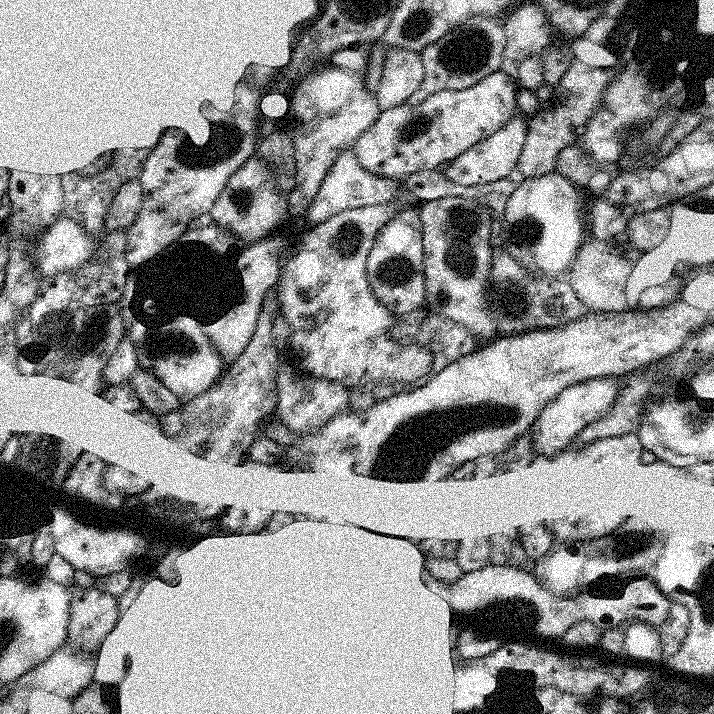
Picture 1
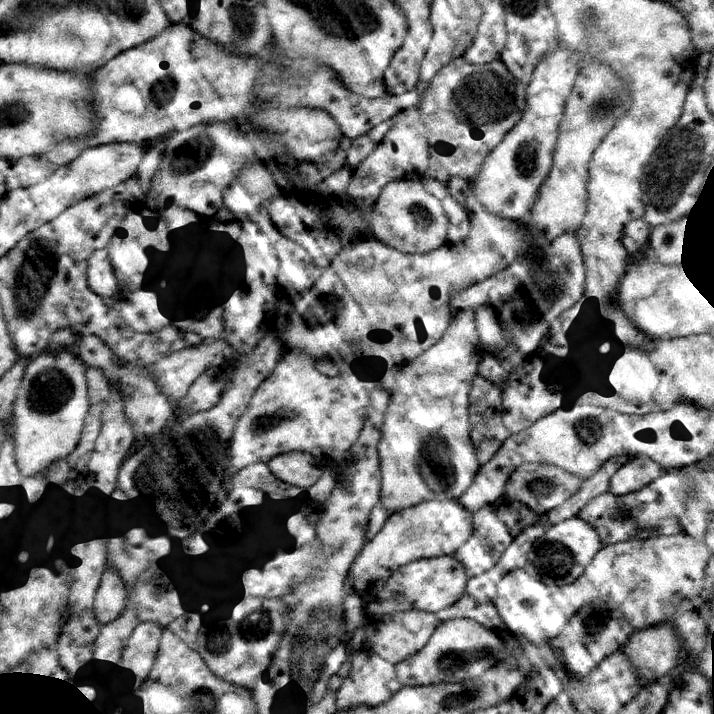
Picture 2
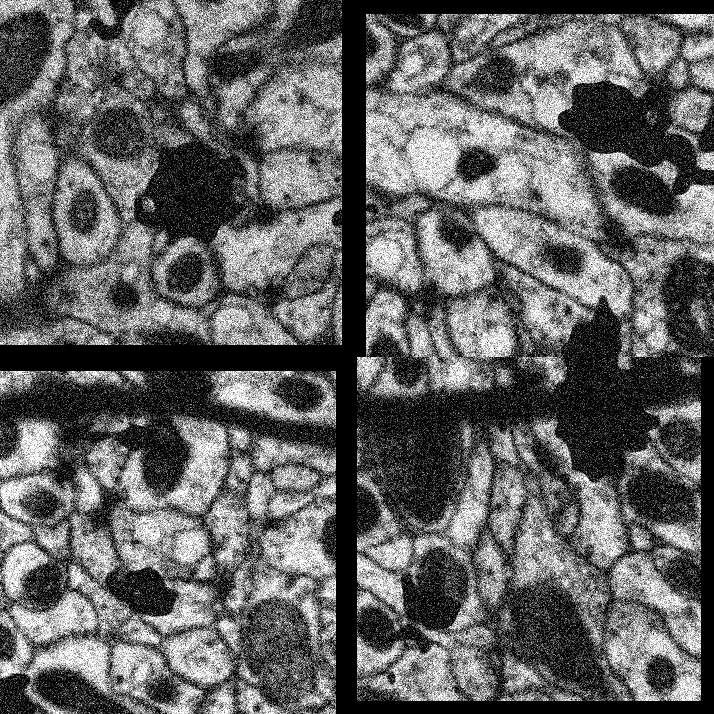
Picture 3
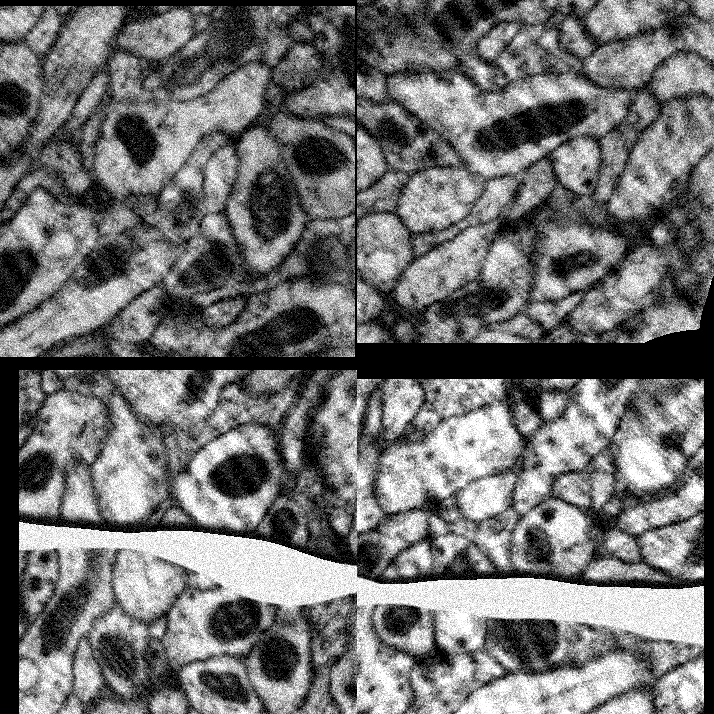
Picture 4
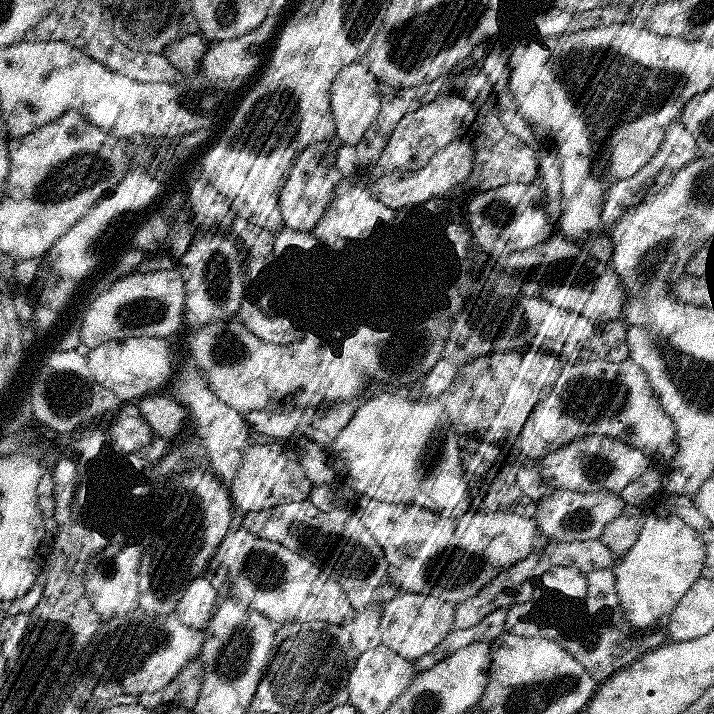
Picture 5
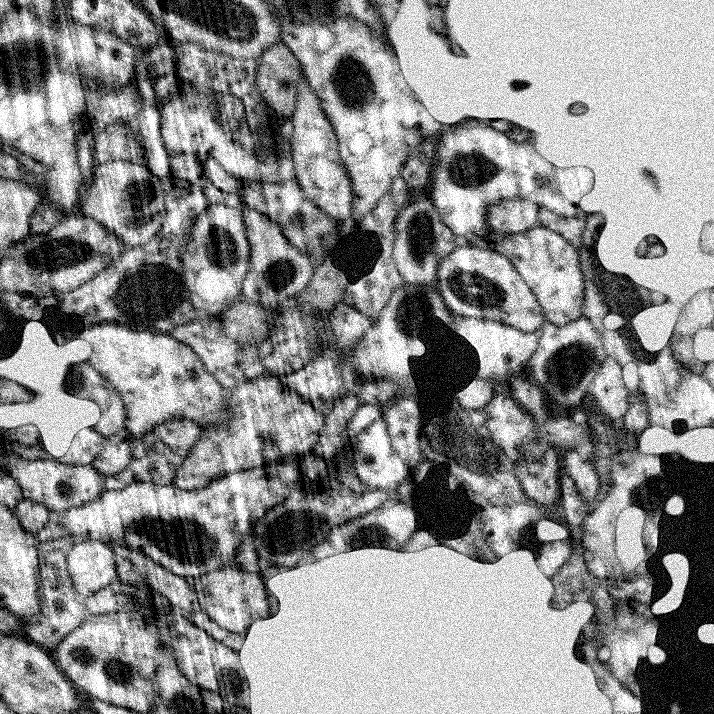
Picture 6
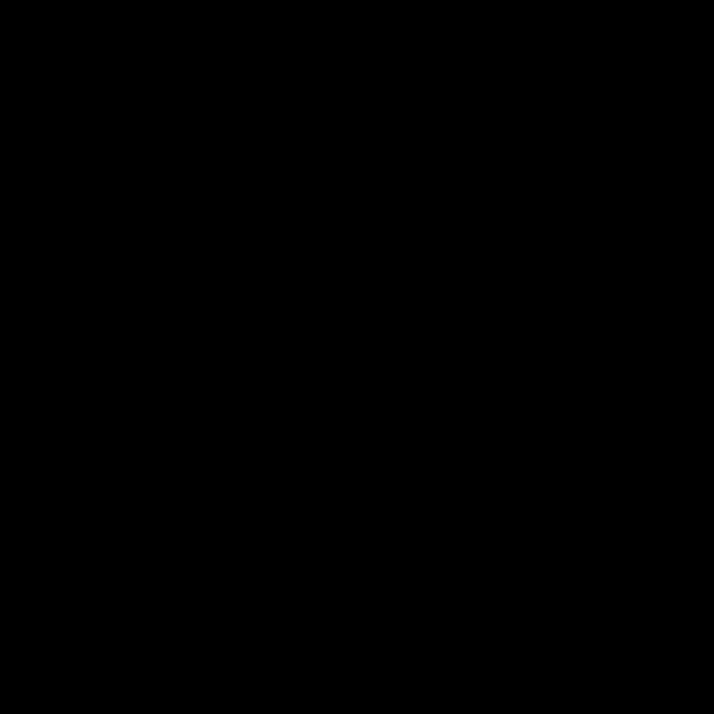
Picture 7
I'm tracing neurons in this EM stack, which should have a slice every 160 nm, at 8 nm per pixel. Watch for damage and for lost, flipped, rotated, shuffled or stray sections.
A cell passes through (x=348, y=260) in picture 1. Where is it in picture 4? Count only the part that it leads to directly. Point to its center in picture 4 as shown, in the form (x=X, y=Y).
(x=372, y=684)

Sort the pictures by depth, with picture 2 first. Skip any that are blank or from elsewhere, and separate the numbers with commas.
2, 3, 5, 6, 4, 1

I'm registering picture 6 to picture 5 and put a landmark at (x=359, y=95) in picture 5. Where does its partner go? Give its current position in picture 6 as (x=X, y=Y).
(x=273, y=74)

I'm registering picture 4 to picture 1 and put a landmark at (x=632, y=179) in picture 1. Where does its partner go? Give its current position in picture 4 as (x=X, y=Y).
(x=638, y=499)

